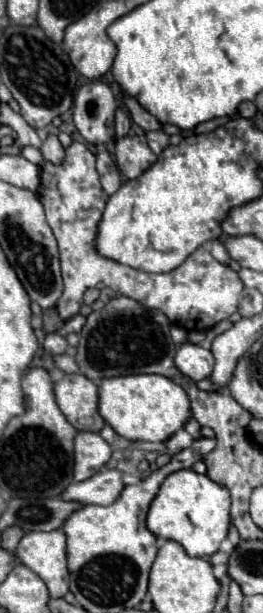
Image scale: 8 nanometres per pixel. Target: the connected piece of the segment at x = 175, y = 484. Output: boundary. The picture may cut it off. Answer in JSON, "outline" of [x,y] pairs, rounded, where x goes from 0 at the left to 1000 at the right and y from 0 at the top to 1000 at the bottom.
{"outline":[[[730,765],[646,772],[563,830],[563,863],[616,879],[669,883],[722,909],[798,909],[829,899],[875,860],[875,808],[867,798],[814,788],[783,775]]]}

